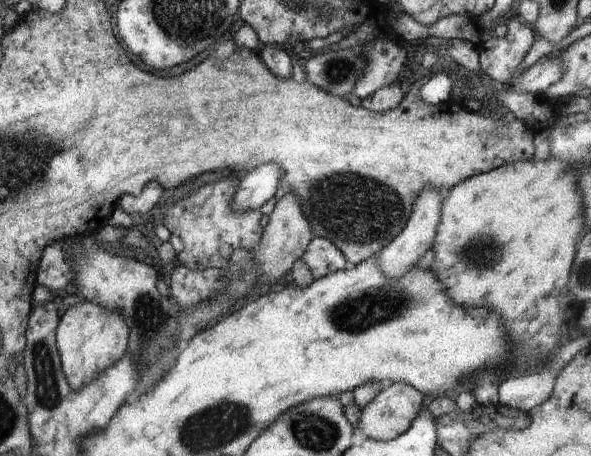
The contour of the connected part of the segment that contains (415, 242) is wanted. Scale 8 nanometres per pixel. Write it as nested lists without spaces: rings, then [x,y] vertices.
[[[426,184],[417,194],[411,208],[411,215],[404,224],[403,229],[391,240],[391,243],[381,250],[379,267],[387,277],[396,277],[397,280],[416,265],[420,258],[428,252],[434,244],[437,228],[441,221],[442,205],[446,196],[443,190],[433,184]]]

